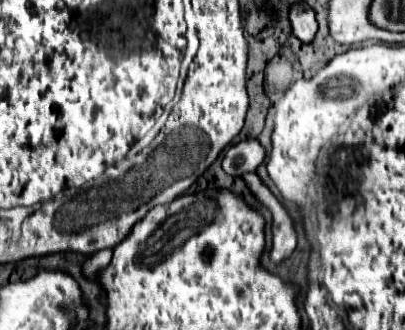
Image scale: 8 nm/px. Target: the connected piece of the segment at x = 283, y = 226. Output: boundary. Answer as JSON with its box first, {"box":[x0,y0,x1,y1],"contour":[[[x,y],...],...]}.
{"box":[243,173,297,263],"contour":[[[255,173],[243,175],[243,181],[249,187],[249,191],[255,195],[255,199],[271,211],[273,239],[271,239],[271,249],[269,249],[269,259],[273,263],[281,263],[283,259],[287,259],[293,253],[293,249],[297,245],[297,235],[293,229],[293,223],[291,223],[289,215],[285,213],[283,205],[271,195],[271,191],[259,181],[259,177]]]}

